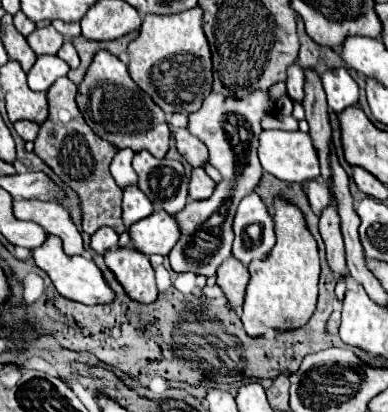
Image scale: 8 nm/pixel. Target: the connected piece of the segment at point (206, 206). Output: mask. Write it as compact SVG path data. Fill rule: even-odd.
M269 90L251 92L249 96L237 100L211 92L197 112L189 114L187 130L197 136L209 150L209 164L221 174L215 192L207 200L189 202L181 212L177 212L177 222L181 224L181 238L169 252L169 262L175 272L193 272L203 276L213 276L217 268L231 256L233 244L233 212L243 196L255 192L261 182L263 168L257 160L257 140L263 132L261 120L277 112L277 104Z

